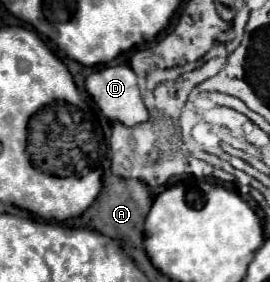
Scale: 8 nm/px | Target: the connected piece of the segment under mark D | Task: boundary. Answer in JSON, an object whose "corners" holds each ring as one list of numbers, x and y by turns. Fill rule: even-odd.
{"corners":[[107,66,85,80,87,92,103,116,125,126,147,122,147,108,137,88,137,76,129,66]]}

